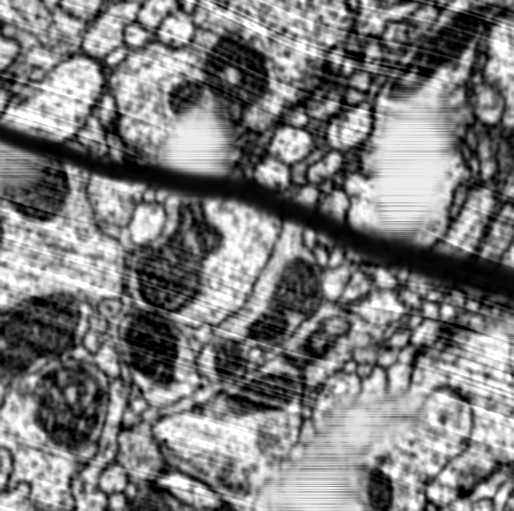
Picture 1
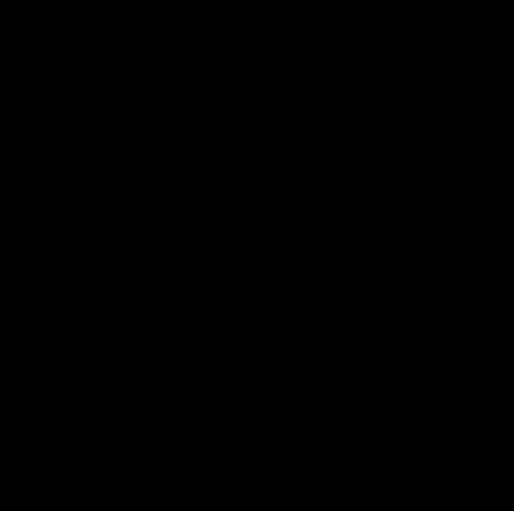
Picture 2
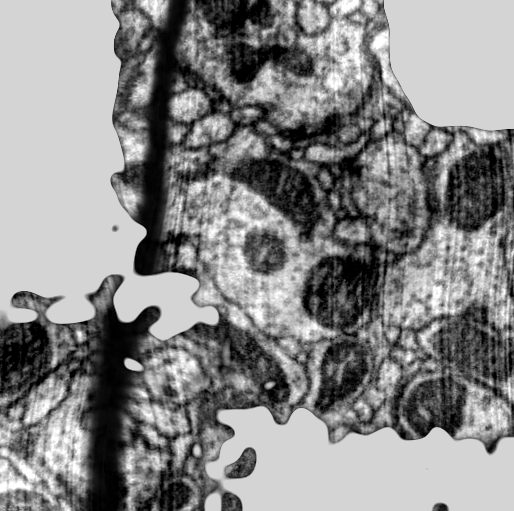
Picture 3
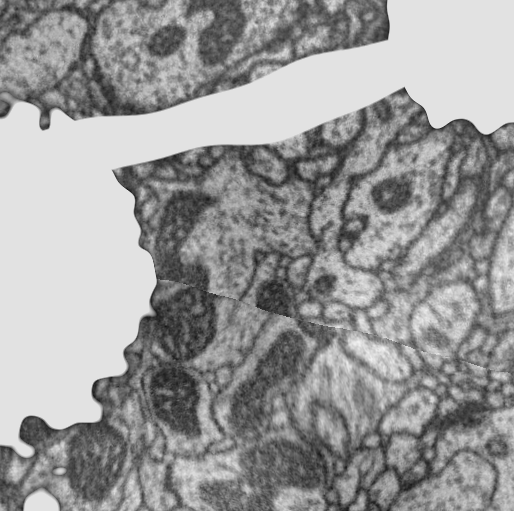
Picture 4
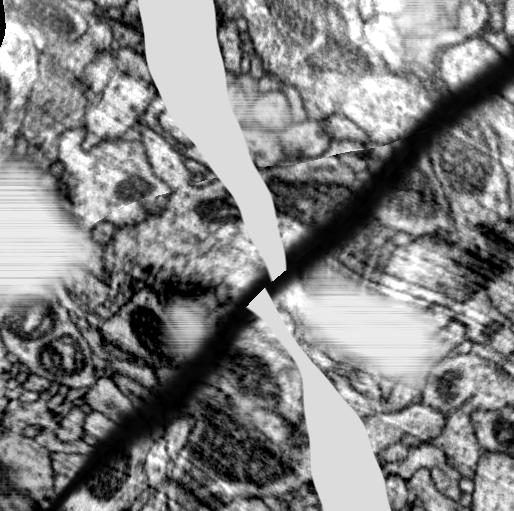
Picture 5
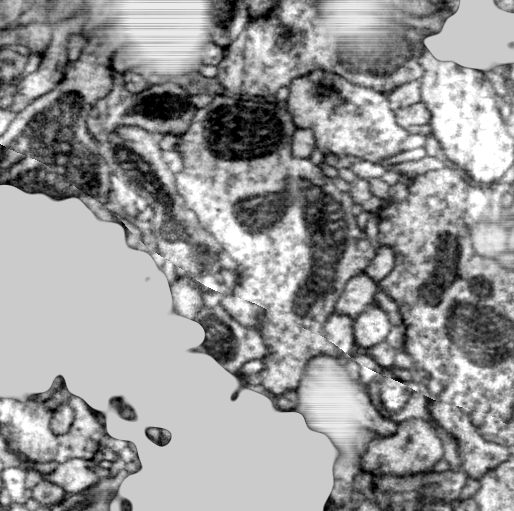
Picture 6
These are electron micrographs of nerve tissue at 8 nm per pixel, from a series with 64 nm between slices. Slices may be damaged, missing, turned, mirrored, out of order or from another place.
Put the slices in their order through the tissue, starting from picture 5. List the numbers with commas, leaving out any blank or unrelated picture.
5, 6, 3, 4, 1

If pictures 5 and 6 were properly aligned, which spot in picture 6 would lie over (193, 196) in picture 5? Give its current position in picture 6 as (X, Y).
(311, 323)

